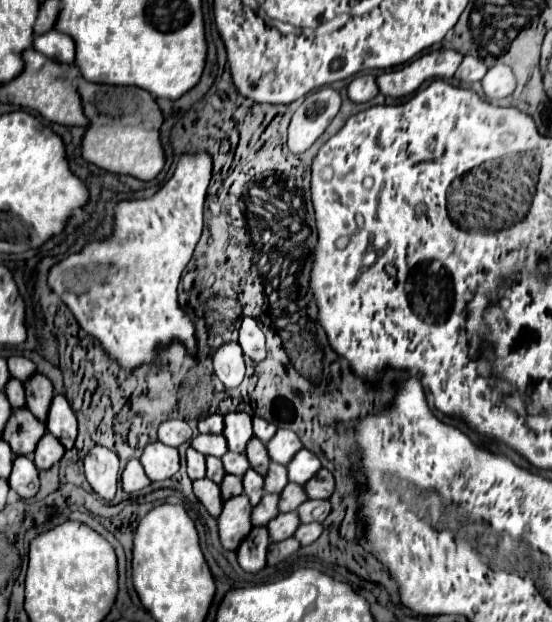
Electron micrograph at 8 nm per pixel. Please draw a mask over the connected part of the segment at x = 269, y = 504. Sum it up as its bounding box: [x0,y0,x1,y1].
[250,493,278,527]

